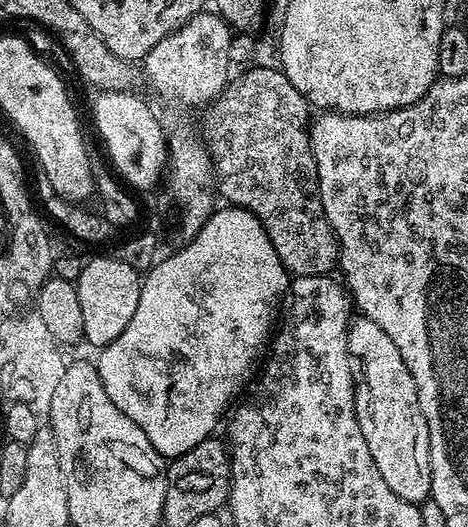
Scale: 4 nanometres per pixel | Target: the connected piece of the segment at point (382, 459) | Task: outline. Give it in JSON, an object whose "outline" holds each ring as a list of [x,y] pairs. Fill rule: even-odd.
{"outline":[[[358,317],[351,322],[346,330],[346,354],[356,364],[354,408],[368,453],[372,453],[372,461],[376,461],[376,469],[380,469],[388,489],[396,497],[420,505],[430,498],[432,461],[428,421],[424,421],[420,409],[416,381],[412,381],[412,373],[408,373],[408,365],[404,365],[404,357],[400,357],[392,337],[371,319]]]}

